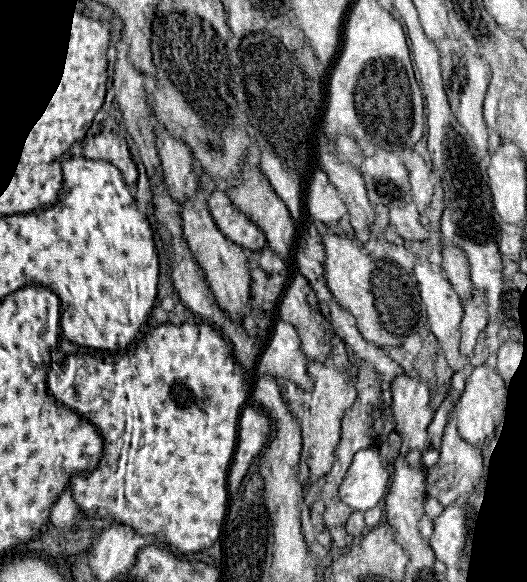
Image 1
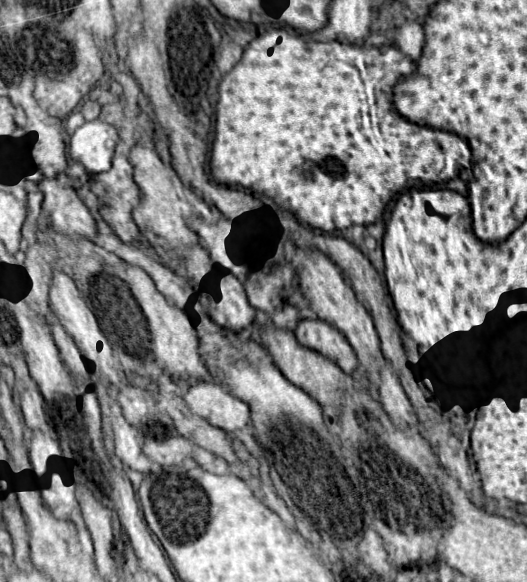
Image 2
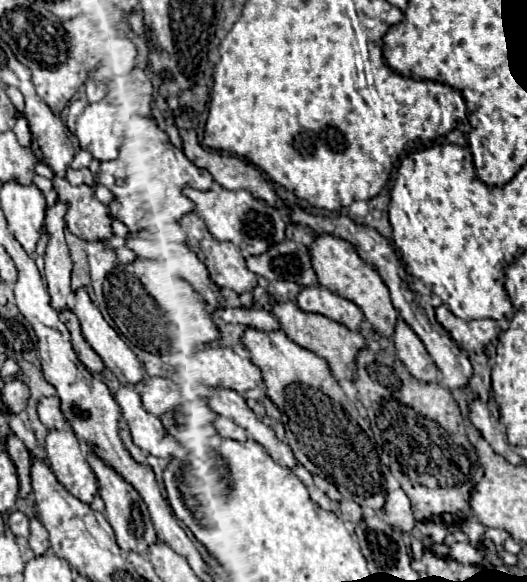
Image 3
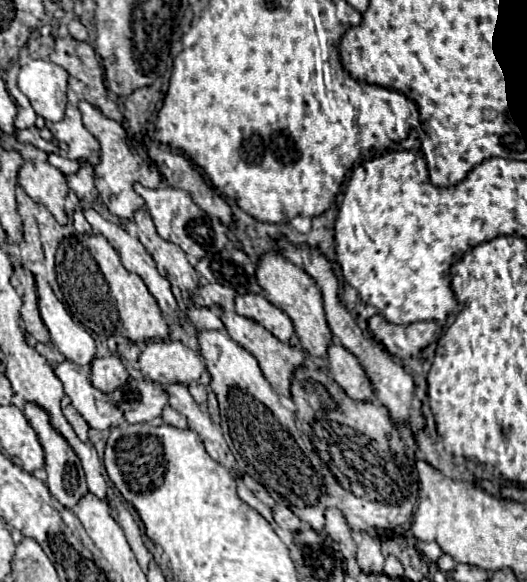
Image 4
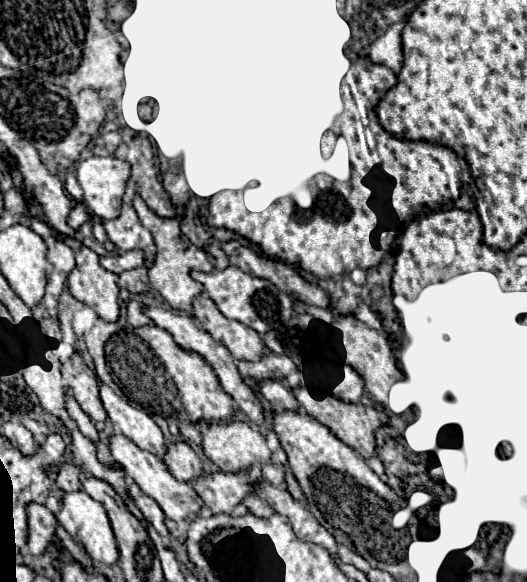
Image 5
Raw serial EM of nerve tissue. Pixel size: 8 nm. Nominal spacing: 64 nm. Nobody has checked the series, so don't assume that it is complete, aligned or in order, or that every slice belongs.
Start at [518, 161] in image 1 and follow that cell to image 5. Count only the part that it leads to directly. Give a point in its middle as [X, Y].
[86, 521]

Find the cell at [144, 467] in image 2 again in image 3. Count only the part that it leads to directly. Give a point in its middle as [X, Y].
[148, 434]

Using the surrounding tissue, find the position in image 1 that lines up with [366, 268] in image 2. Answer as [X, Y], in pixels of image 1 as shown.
[178, 280]

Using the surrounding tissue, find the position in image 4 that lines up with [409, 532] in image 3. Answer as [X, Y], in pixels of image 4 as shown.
[343, 542]

